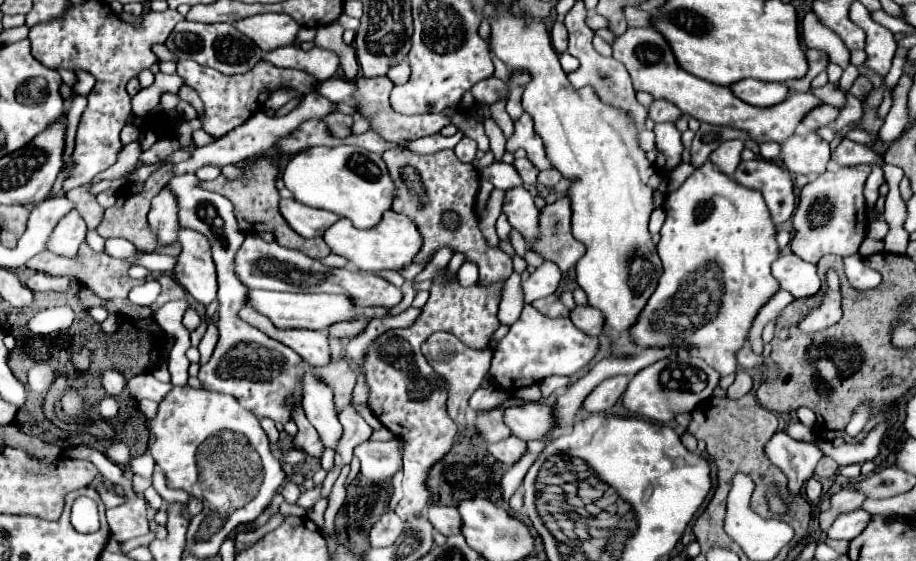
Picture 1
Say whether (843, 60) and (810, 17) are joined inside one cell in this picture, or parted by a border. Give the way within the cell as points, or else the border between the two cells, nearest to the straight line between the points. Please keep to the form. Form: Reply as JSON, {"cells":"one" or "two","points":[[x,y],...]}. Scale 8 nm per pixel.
{"cells":"one","points":[[826,39]]}

